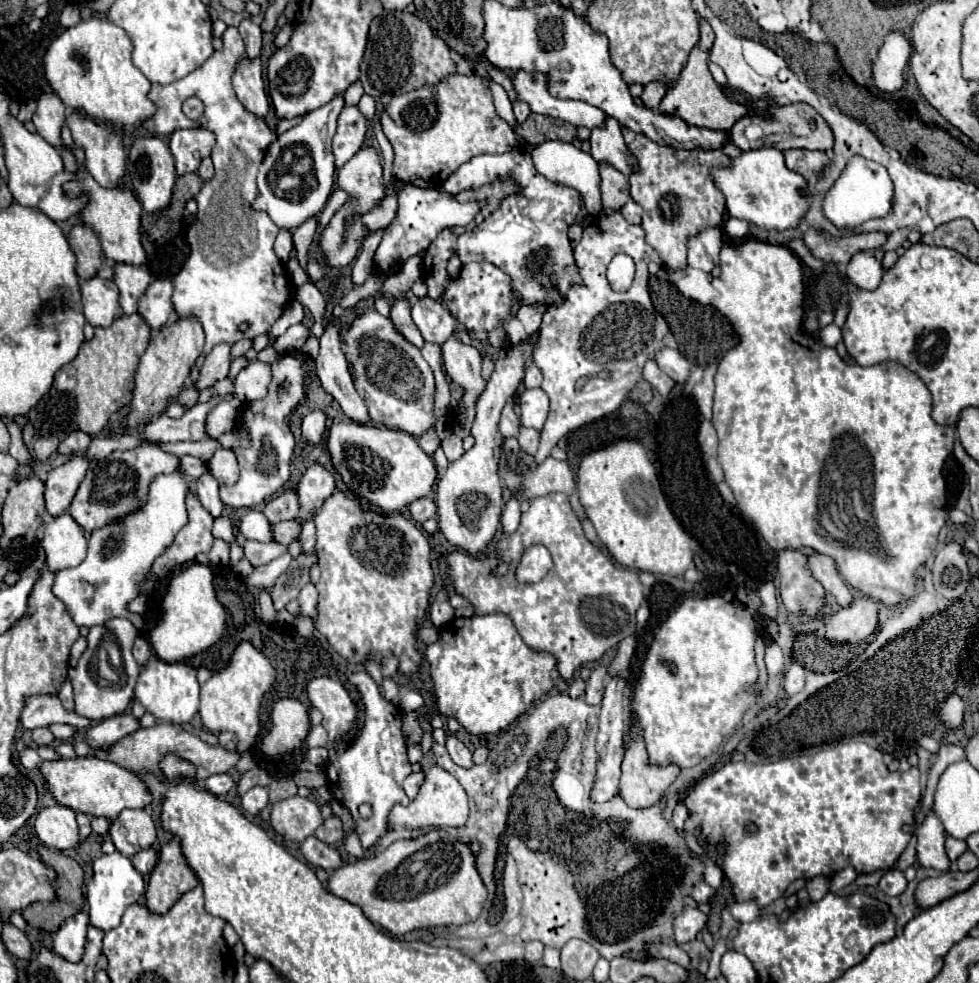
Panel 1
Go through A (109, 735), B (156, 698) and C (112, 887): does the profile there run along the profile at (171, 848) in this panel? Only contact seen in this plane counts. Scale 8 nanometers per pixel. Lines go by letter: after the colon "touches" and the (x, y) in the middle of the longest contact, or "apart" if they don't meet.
A: apart
B: apart
C: touches (145, 888)

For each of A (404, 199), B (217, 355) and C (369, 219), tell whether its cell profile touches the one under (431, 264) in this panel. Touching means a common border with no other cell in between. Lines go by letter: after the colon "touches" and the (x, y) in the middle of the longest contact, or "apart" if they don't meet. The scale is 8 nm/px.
A: touches (443, 229)
B: apart
C: apart

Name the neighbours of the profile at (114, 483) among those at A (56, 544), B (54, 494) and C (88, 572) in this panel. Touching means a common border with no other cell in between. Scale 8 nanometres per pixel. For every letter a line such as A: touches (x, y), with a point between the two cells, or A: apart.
A: touches (75, 521)
B: touches (78, 486)
C: touches (147, 497)

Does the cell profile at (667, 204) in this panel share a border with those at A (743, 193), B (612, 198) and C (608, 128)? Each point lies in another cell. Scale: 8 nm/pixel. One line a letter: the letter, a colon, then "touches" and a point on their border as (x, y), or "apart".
A: touches (715, 183)
B: touches (628, 187)
C: touches (631, 156)

